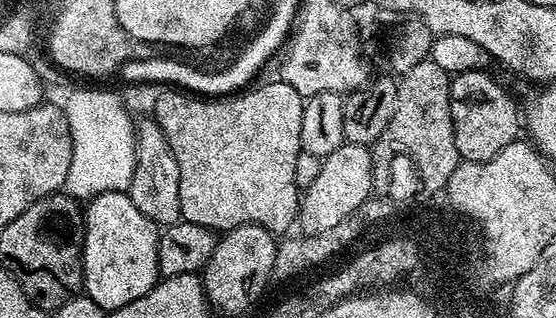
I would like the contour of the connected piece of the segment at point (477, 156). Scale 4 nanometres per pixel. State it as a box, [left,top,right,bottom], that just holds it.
[450,69,520,162]

